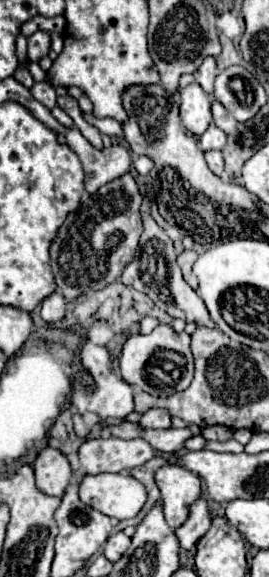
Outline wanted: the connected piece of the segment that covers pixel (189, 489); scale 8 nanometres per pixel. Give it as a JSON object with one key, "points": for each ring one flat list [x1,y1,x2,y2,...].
{"points":[[168,463,156,471,156,485,160,487,164,501,164,517,172,529,178,529,186,523,190,505,200,499,202,481,188,469]]}

